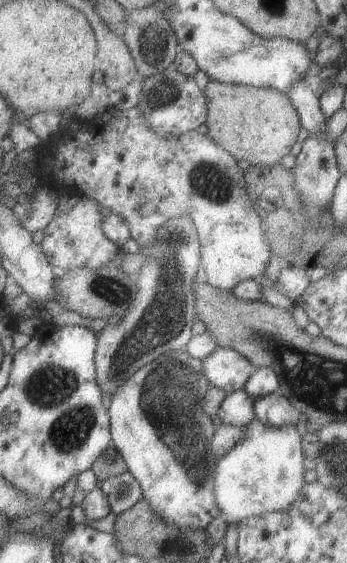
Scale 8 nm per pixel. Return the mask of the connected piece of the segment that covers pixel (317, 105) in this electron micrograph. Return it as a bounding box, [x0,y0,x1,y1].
[288,78,327,136]

